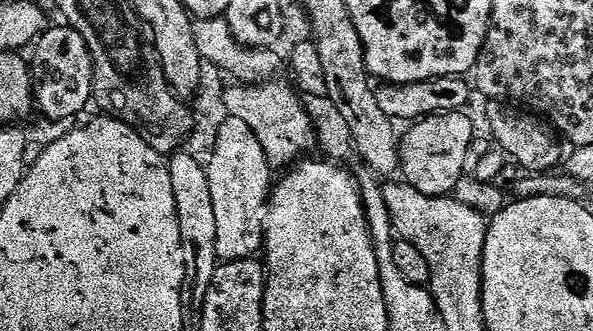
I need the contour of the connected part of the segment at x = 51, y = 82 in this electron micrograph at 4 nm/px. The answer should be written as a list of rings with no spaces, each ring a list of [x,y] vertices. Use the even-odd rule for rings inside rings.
[[[71,24],[46,29],[37,40],[34,47],[35,59],[30,59],[31,79],[35,82],[35,101],[40,111],[44,110],[51,118],[71,118],[74,114],[82,112],[92,101],[92,90],[97,81],[95,75],[95,62],[91,59],[91,50],[87,47],[87,38]]]

